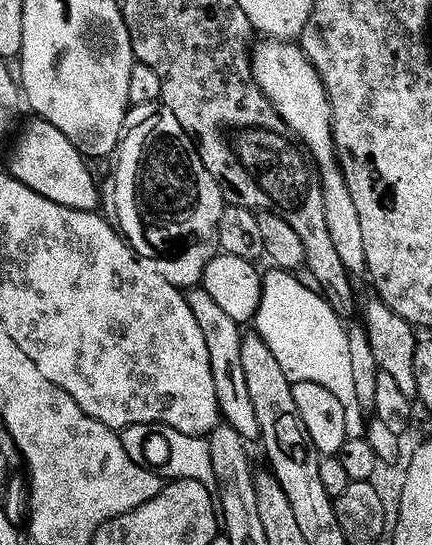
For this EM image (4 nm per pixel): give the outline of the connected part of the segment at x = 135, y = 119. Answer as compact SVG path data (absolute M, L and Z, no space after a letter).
M149 102L143 104L132 105L128 108L126 119L123 121L123 132L120 134L120 142L117 146L117 158L119 162L115 165L115 217L118 232L124 241L131 246L139 258L145 261L149 268L157 271L157 275L161 275L161 279L165 279L169 283L180 287L195 287L202 282L205 267L210 263L212 257L217 252L219 240L217 239L217 223L221 219L221 211L225 204L223 192L219 190L218 183L213 179L213 175L209 175L209 171L205 171L205 163L201 163L201 155L195 149L195 142L191 140L191 136L181 127L181 123L177 123L177 119L173 119L173 111L169 111L162 102Z

